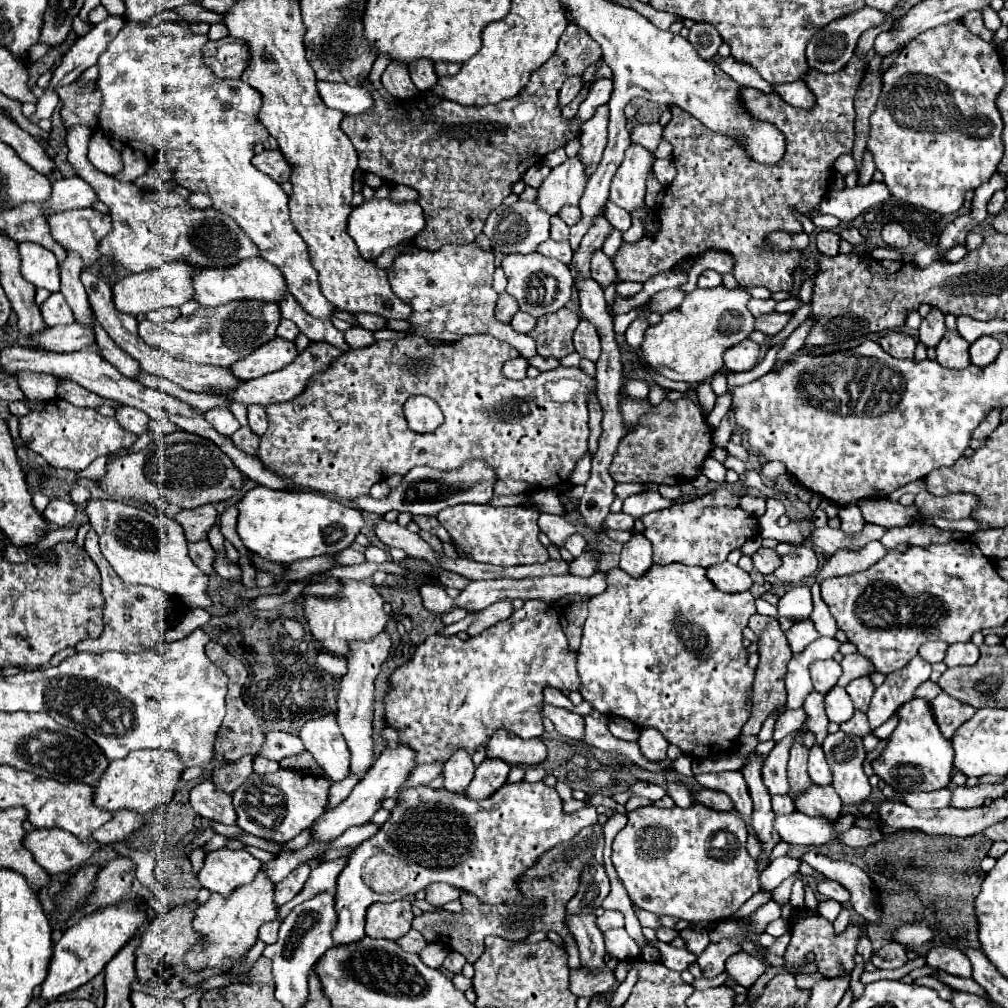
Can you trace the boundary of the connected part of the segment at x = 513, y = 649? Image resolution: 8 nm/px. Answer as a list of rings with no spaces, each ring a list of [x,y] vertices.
[[[525,602],[525,606],[515,610],[511,618],[497,622],[497,626],[475,638],[461,640],[457,636],[429,636],[419,644],[409,666],[403,664],[389,678],[391,688],[383,698],[385,722],[399,732],[399,744],[405,744],[415,752],[415,764],[445,762],[455,750],[475,754],[477,748],[485,746],[499,728],[505,728],[523,740],[539,738],[543,734],[543,688],[577,690],[579,678],[575,664],[577,652],[569,650],[557,612],[549,610],[545,602]]]

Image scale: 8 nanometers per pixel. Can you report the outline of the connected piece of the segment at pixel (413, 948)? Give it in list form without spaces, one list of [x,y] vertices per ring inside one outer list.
[[[409,930],[401,940],[397,940],[397,944],[405,950],[405,952],[413,952],[413,954],[419,954],[427,942],[421,938],[421,934],[417,930]]]

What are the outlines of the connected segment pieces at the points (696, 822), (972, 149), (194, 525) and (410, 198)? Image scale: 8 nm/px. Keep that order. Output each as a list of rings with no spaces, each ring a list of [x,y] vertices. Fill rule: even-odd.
[[[645,806],[627,812],[627,826],[613,840],[611,862],[617,878],[627,890],[631,902],[657,916],[677,916],[691,922],[719,920],[739,910],[753,894],[759,892],[759,872],[755,860],[747,854],[747,826],[737,812],[713,812],[705,806],[661,810]]]
[[[953,20],[953,22],[947,22],[943,26],[937,26],[937,28],[929,28],[925,30],[923,34],[919,34],[913,42],[909,42],[909,46],[905,46],[899,56],[895,58],[895,62],[889,66],[889,70],[883,74],[883,88],[881,88],[881,96],[877,100],[877,106],[873,110],[873,116],[871,116],[871,132],[869,132],[869,142],[867,142],[867,150],[873,154],[875,158],[875,166],[877,170],[881,170],[883,174],[883,182],[889,186],[891,194],[907,204],[913,206],[923,206],[927,210],[933,210],[933,212],[939,212],[939,214],[955,214],[961,206],[963,206],[963,200],[965,200],[965,192],[969,190],[975,190],[979,188],[983,182],[987,182],[995,170],[997,170],[997,164],[1001,162],[1003,158],[1003,140],[1001,140],[1001,130],[1003,130],[1003,120],[1001,120],[1001,114],[997,110],[997,96],[1001,94],[1005,86],[1005,70],[1003,70],[1003,60],[999,56],[999,50],[993,48],[989,42],[981,40],[979,36],[971,34],[965,24],[961,20]]]
[[[199,506],[193,510],[181,510],[175,520],[181,524],[187,542],[199,542],[207,538],[207,532],[217,520],[217,510],[209,506]]]
[[[393,186],[391,188],[391,194],[389,194],[389,200],[393,202],[415,202],[417,200],[417,192],[409,190],[407,186]]]

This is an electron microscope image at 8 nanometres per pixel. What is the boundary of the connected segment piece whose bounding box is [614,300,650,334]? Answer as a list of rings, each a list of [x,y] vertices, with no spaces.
[[[648,300],[644,304],[640,305],[639,307],[631,310],[628,313],[625,314],[618,314],[614,317],[614,331],[617,334],[624,334],[627,330],[628,326],[638,318],[639,313],[643,311],[646,307],[646,305],[650,302]]]

